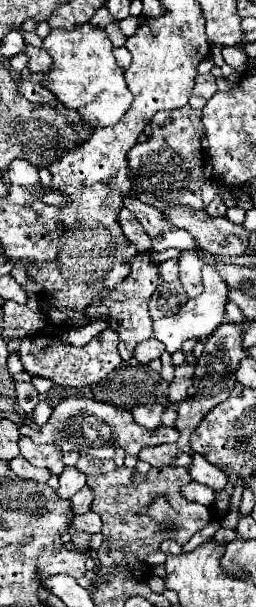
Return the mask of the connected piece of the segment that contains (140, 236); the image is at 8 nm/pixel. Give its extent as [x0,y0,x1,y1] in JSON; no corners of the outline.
[119,209,151,251]

